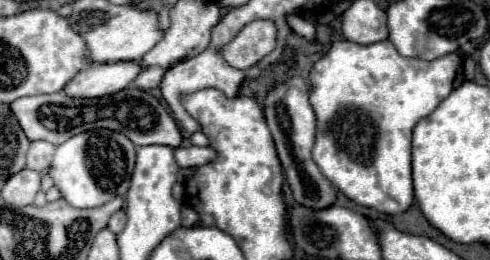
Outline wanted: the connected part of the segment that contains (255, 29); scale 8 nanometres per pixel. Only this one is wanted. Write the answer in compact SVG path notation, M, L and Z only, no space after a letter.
M270 19L250 21L240 33L220 47L220 55L234 69L250 69L274 51L278 39L278 27Z

